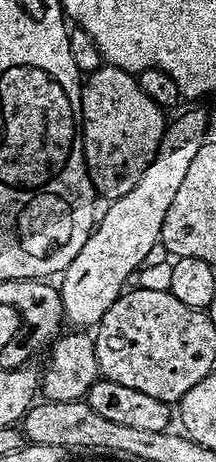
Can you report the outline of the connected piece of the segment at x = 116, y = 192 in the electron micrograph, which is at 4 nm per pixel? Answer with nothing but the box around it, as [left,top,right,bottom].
[83,64,165,199]

